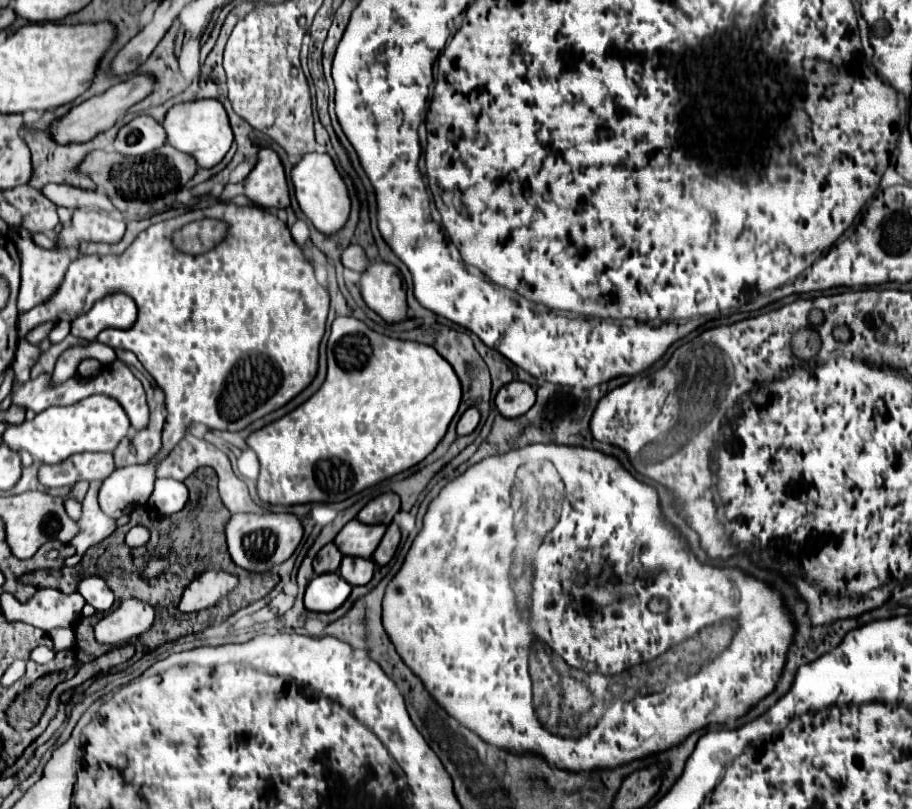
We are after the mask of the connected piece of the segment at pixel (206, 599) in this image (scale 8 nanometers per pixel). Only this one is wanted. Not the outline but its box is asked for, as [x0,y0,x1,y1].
[179,570,237,612]

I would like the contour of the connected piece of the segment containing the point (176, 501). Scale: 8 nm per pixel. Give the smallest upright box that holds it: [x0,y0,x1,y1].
[148,480,187,516]

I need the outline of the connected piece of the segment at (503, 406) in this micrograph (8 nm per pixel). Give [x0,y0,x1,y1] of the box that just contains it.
[495,382,535,418]

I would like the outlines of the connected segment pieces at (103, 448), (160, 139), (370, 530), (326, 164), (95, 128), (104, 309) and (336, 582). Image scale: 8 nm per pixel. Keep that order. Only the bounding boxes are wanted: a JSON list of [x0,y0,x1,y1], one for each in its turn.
[[3,394,129,464],[115,116,165,156],[333,520,387,558],[291,152,351,234],[49,76,153,144],[71,292,137,340],[305,574,351,612]]

